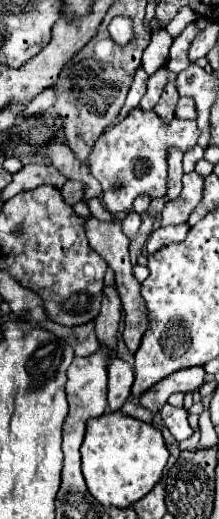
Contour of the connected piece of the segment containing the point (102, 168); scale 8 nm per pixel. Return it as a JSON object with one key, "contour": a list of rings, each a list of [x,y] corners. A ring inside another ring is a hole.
{"contour":[[[139,105],[133,107],[127,117],[105,131],[93,145],[93,151],[87,159],[91,175],[103,187],[103,203],[109,213],[129,213],[133,201],[139,195],[149,195],[159,199],[167,195],[167,155],[169,149],[189,151],[197,145],[201,131],[195,121],[185,121],[173,117],[171,123],[159,119],[155,111],[145,111]],[[145,171],[145,175],[139,173]]]}

